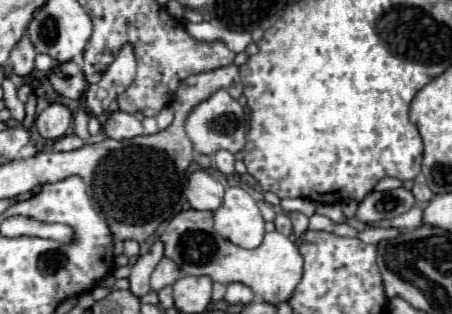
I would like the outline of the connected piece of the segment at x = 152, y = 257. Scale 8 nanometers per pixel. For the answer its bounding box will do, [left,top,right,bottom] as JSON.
[130,239,164,297]

